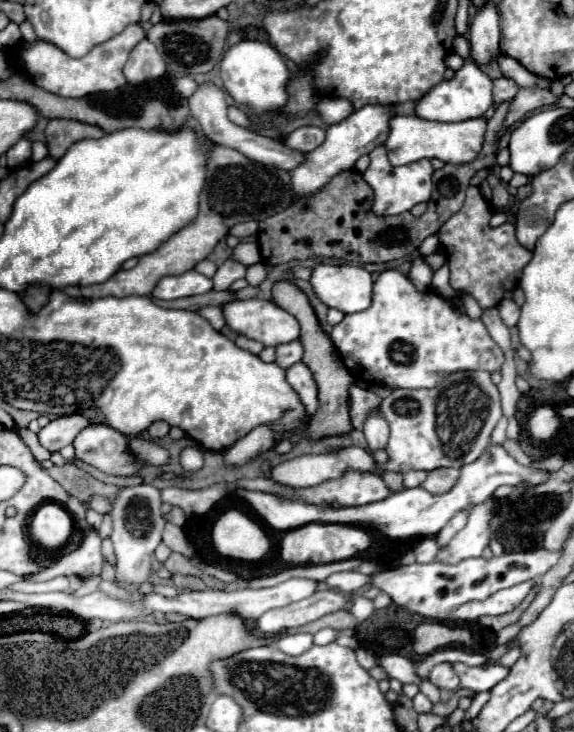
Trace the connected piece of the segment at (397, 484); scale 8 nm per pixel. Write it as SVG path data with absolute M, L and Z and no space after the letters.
M385 473L381 475L385 485L391 489L391 491L401 491L403 489L403 477L399 473Z

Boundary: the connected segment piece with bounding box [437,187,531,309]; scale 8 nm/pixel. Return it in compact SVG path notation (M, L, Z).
M469 187L463 209L447 219L437 233L443 251L447 251L451 287L455 291L467 289L483 309L495 307L503 299L505 291L513 291L519 285L523 267L531 261L531 251L515 237L515 225L503 223L499 227L491 227L491 215L493 207L483 199L479 187Z

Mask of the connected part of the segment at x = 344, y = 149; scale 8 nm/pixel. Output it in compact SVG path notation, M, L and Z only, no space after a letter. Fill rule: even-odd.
M367 105L353 111L347 119L331 125L327 129L327 139L323 141L323 145L307 153L307 161L303 165L299 165L295 171L289 171L293 187L295 187L295 197L301 199L303 195L313 195L339 171L353 169L355 161L361 155L367 155L377 145L383 145L389 137L389 121L393 117L391 111L393 111L393 105Z

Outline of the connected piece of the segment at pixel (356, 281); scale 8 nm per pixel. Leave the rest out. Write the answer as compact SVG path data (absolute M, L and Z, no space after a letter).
M319 263L311 269L309 279L315 295L343 313L365 311L371 305L373 279L363 267Z

